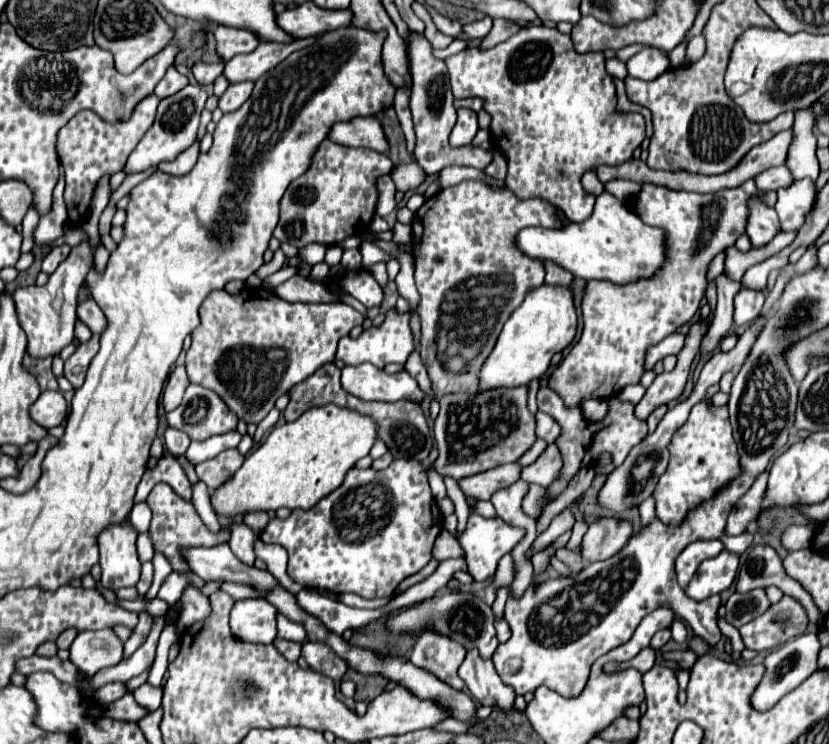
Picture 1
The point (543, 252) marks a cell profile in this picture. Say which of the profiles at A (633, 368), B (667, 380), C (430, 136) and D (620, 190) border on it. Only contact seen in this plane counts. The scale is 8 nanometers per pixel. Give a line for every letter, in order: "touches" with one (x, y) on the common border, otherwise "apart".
A: touches (663, 254)
B: apart
C: apart
D: touches (615, 196)

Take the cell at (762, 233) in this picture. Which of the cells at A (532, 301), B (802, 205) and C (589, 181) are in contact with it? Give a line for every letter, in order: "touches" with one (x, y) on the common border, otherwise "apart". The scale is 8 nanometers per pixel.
A: apart
B: touches (776, 216)
C: apart

